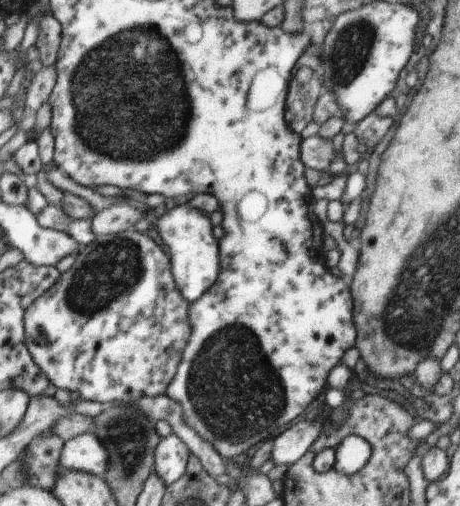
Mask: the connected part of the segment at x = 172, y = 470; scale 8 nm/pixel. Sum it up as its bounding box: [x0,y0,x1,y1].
[154,433,191,487]

